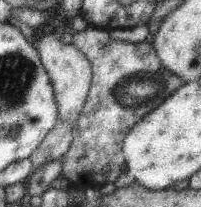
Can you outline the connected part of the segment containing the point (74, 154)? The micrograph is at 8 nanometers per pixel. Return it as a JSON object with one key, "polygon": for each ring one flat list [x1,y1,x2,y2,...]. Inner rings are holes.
{"polygon":[[89,25,84,31,73,32,73,45,80,49,92,64,93,77,84,107,73,125,72,145,62,159,61,173,70,183,86,183,94,187,92,185,116,181,116,177,127,171,122,143,128,132,140,119,156,109,185,83,162,65,150,43,132,44,127,41,116,41,110,37,108,31]]}

